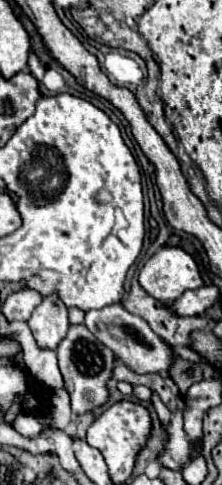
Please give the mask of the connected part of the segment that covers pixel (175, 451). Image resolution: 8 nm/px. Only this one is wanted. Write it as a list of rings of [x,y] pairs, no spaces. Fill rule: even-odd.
[[[183,407],[179,408],[167,427],[168,439],[164,453],[160,457],[162,465],[170,467],[170,469],[182,469],[188,463],[188,455],[190,455],[190,444],[183,429]]]

